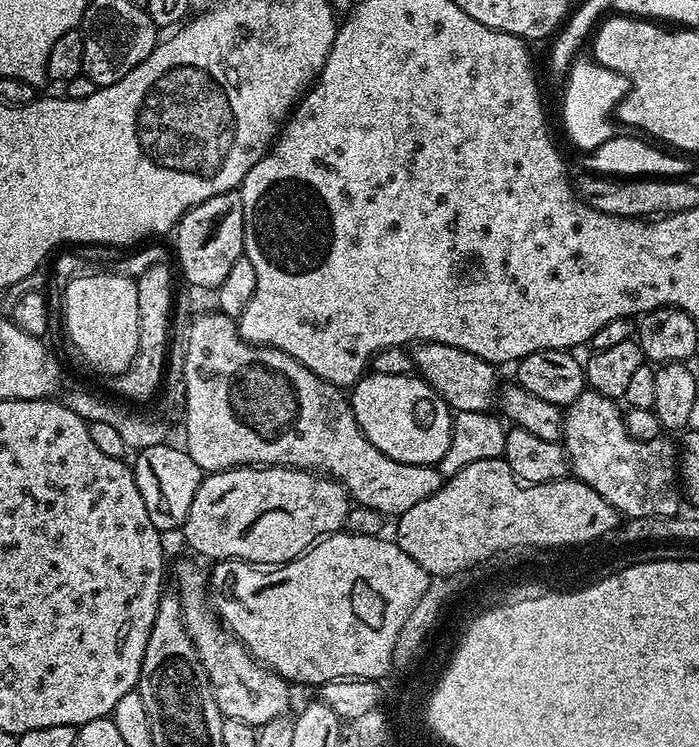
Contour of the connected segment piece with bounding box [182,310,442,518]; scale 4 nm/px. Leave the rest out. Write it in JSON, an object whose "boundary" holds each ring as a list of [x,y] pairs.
{"boundary":[[[218,310],[205,311],[203,314],[197,315],[195,319],[197,320],[189,326],[188,330],[186,329],[189,346],[184,359],[185,386],[182,410],[184,410],[184,436],[188,439],[186,451],[190,454],[190,458],[194,458],[194,462],[198,462],[198,466],[205,473],[224,472],[228,468],[247,468],[249,466],[279,466],[281,468],[299,468],[315,472],[338,481],[356,504],[370,506],[370,510],[378,510],[385,518],[398,518],[403,512],[410,510],[410,506],[418,506],[418,502],[430,498],[430,494],[438,491],[442,483],[439,467],[430,464],[398,462],[394,458],[382,454],[382,450],[378,450],[378,446],[374,446],[374,442],[370,442],[364,437],[362,426],[358,426],[358,418],[354,418],[351,399],[335,384],[318,378],[318,374],[306,370],[306,366],[302,366],[302,362],[290,358],[290,354],[286,354],[282,350],[268,348],[265,344],[246,342],[240,336],[237,321],[230,319],[229,316],[222,315]]]}

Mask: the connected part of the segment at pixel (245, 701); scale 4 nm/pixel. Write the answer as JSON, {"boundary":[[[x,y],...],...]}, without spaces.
{"boundary":[[[180,564],[176,568],[175,591],[184,607],[184,626],[188,639],[196,648],[198,658],[206,670],[212,684],[212,693],[218,702],[218,710],[226,718],[238,718],[253,726],[268,724],[285,715],[288,708],[289,681],[282,679],[277,672],[272,672],[265,664],[250,655],[243,642],[233,636],[218,619],[213,601],[208,601],[210,580],[196,564]]]}

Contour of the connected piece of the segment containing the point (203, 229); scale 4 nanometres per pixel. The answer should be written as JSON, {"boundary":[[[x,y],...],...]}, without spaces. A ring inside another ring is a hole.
{"boundary":[[[239,191],[214,194],[214,198],[191,208],[176,225],[175,236],[176,260],[187,283],[193,288],[219,288],[234,262],[244,255],[244,211]]]}

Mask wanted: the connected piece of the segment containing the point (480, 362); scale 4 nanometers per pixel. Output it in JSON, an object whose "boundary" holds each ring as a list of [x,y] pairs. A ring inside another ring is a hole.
{"boundary":[[[438,342],[415,345],[411,349],[411,354],[415,371],[420,379],[425,380],[448,403],[453,413],[488,412],[493,407],[494,397],[498,392],[497,369],[493,365],[466,350],[458,350],[458,346],[446,346]],[[491,404],[492,407],[490,407]]]}

